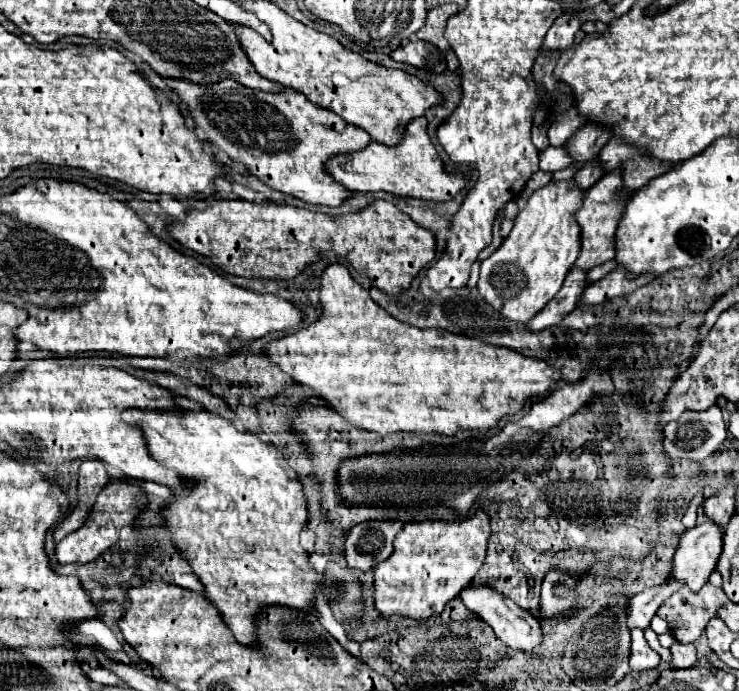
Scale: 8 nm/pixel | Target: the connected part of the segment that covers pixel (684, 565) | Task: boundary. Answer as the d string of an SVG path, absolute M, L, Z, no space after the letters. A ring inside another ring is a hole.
M705 521L693 529L687 529L681 535L679 549L675 551L669 579L685 583L695 593L713 573L721 555L721 547L723 533L715 523Z

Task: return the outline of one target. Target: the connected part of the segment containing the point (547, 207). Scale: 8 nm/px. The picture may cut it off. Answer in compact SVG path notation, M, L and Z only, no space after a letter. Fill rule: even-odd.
M573 179L537 189L519 211L515 225L503 239L501 247L481 261L477 291L503 319L513 323L529 321L561 289L565 275L581 249L579 225L575 221L575 211L581 205L581 199L583 191Z

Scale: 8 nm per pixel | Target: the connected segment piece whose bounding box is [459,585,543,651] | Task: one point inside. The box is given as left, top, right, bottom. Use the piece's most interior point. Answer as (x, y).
(518, 628)

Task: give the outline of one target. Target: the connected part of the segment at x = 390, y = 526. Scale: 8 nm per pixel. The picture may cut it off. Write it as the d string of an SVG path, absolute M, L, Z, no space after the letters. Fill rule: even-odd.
M365 521L351 529L345 537L345 559L349 567L371 571L377 563L385 561L393 551L393 539L403 523Z

